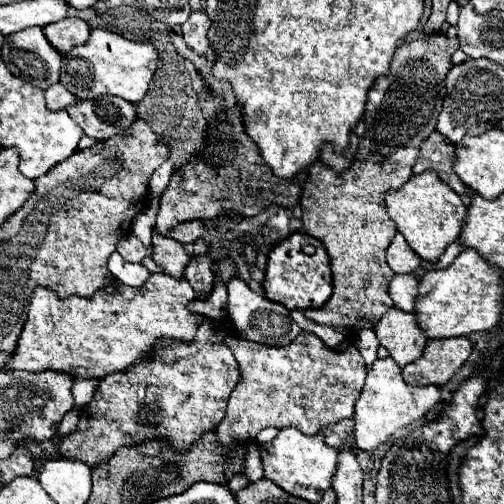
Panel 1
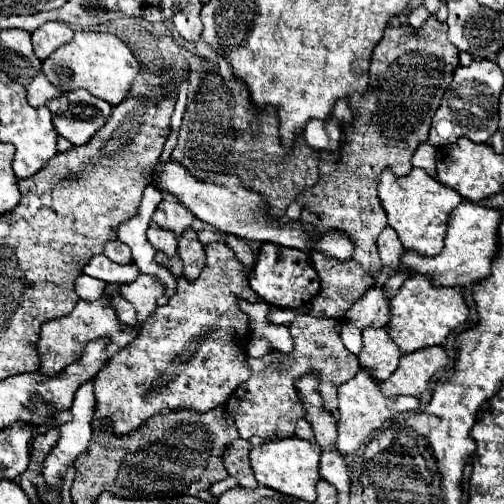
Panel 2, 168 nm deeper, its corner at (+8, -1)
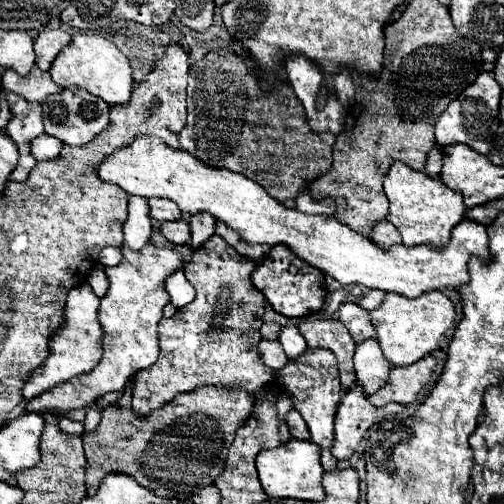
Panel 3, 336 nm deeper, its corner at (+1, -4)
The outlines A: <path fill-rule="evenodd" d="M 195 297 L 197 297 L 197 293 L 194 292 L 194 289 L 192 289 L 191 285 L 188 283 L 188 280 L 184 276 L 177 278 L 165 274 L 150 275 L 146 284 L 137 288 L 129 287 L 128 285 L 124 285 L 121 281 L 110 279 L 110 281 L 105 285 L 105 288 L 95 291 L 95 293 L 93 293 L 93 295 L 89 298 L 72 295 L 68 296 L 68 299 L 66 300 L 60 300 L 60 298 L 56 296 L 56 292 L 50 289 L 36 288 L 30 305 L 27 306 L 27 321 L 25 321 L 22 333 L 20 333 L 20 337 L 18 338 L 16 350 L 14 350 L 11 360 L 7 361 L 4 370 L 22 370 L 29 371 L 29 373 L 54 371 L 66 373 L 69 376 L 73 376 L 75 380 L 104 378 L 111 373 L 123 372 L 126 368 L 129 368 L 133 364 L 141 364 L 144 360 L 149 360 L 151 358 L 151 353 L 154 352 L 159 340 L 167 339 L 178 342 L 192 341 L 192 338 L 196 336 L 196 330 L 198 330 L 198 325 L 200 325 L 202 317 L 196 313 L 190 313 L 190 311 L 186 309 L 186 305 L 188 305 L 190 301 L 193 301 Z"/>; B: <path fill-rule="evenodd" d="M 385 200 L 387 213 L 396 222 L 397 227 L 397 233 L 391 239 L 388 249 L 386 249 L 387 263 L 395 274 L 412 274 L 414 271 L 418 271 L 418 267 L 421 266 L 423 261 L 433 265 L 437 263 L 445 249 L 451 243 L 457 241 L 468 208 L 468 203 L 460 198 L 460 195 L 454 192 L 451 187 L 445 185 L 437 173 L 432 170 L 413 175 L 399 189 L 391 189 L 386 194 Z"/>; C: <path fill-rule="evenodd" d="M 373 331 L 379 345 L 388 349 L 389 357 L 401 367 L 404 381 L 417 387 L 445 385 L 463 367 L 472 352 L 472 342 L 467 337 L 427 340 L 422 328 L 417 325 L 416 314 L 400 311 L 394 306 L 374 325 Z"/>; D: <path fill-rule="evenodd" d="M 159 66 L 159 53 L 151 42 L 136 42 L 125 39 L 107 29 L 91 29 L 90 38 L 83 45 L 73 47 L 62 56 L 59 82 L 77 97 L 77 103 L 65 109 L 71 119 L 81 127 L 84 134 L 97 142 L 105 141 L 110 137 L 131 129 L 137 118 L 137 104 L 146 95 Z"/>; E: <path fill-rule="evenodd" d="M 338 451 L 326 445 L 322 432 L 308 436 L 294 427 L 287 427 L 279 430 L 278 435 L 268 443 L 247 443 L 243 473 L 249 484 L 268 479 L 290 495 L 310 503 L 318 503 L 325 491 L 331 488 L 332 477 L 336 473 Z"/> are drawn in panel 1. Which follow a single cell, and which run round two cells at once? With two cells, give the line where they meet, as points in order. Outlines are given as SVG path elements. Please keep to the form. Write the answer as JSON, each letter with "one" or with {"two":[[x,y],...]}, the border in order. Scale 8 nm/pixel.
{"A":"one","B":{"two":[[397,232],[403,236],[407,244],[423,260]]},"C":{"two":[[427,340],[418,358],[401,368]]},"D":{"two":[[77,100],[94,98],[108,93],[120,96],[136,104]]},"E":{"two":[[258,445],[261,462],[263,478]]}}

